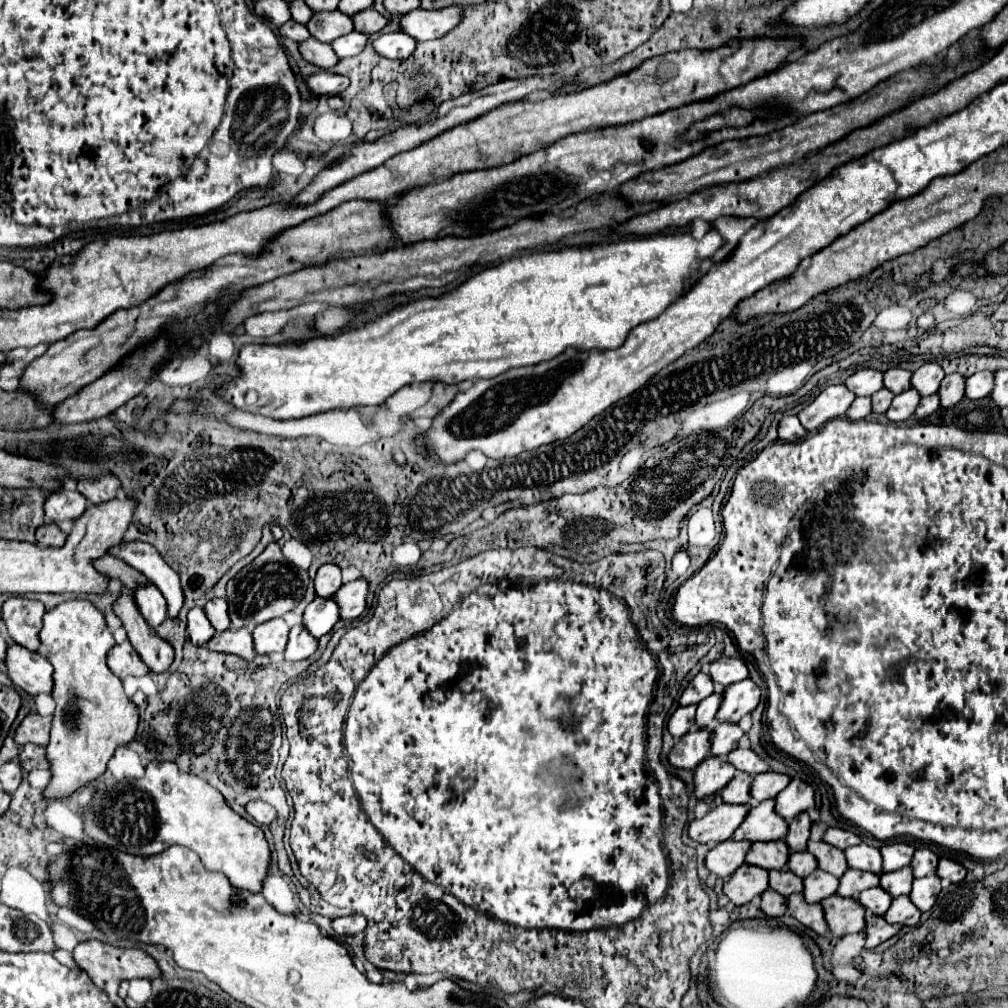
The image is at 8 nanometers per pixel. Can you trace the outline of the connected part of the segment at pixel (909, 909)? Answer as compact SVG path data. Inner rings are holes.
M898 896L892 900L892 906L884 914L884 918L890 924L904 924L904 926L918 926L920 910L914 906L914 902L908 896Z

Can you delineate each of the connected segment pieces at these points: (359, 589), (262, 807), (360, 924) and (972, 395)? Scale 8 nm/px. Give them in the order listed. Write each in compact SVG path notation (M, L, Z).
M358 578L348 584L344 584L336 594L334 600L340 606L342 620L354 620L364 614L366 610L366 598L368 598L368 580Z
M248 802L246 812L258 822L258 824L270 824L276 818L276 808L266 802Z
M350 914L344 918L336 918L332 920L332 928L338 936L354 936L358 932L364 932L366 918L362 914Z
M976 372L966 380L966 398L980 400L992 392L994 386L994 372Z

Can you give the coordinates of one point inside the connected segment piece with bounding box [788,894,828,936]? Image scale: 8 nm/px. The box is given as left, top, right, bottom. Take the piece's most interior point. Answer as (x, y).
(811, 915)

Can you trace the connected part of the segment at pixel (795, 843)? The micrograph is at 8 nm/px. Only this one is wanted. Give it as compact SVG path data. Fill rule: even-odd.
M808 812L798 814L788 824L786 844L790 846L790 850L798 850L798 852L804 852L806 850L806 842L808 842L808 836L810 836L810 826L812 826L812 820L810 820Z

